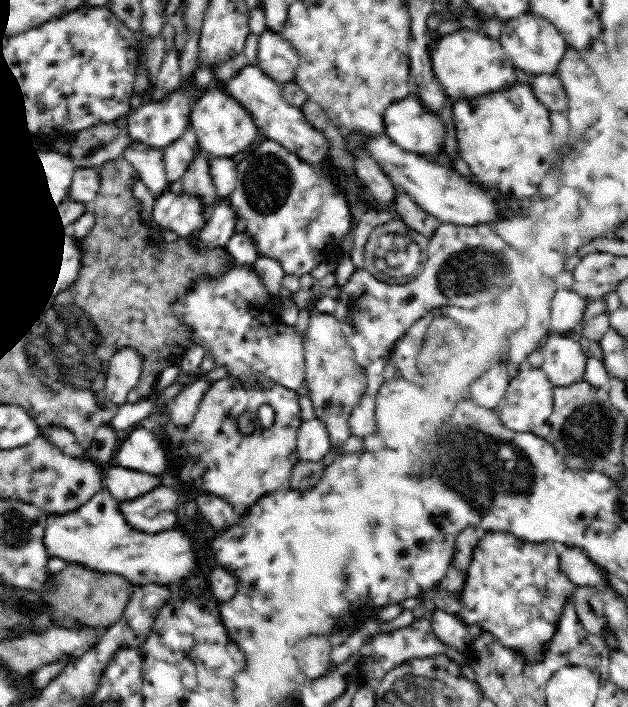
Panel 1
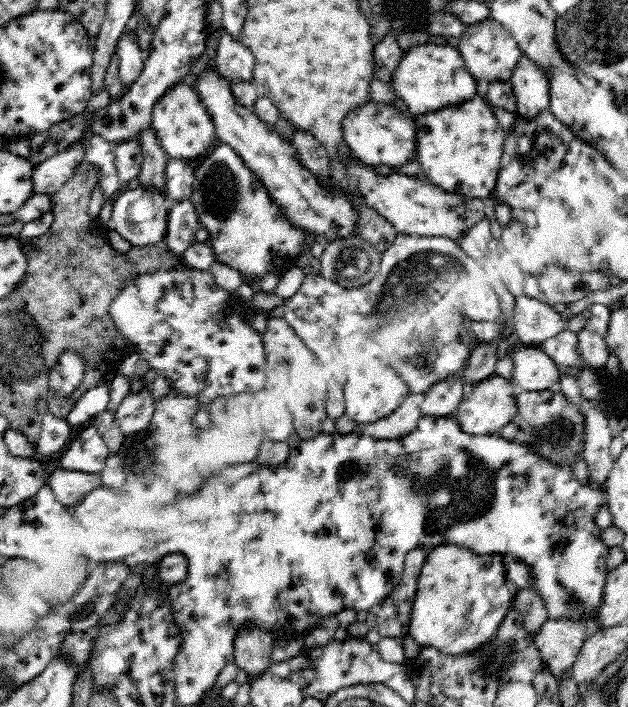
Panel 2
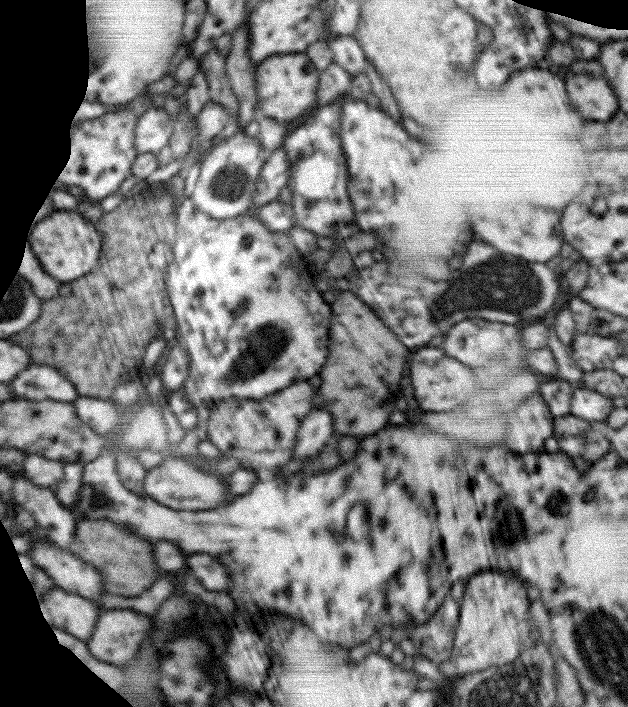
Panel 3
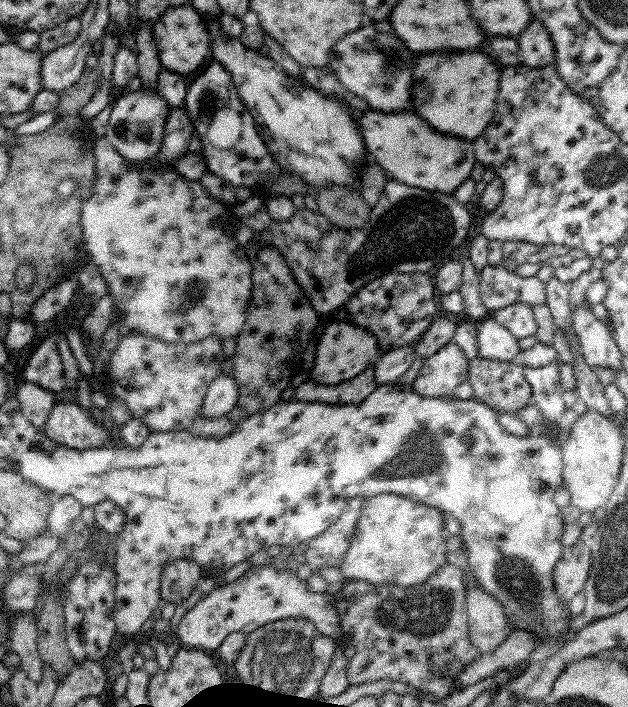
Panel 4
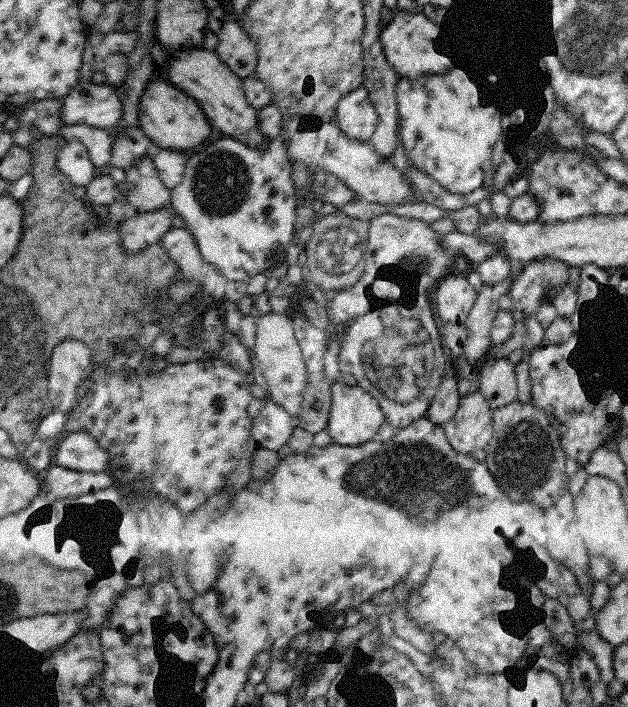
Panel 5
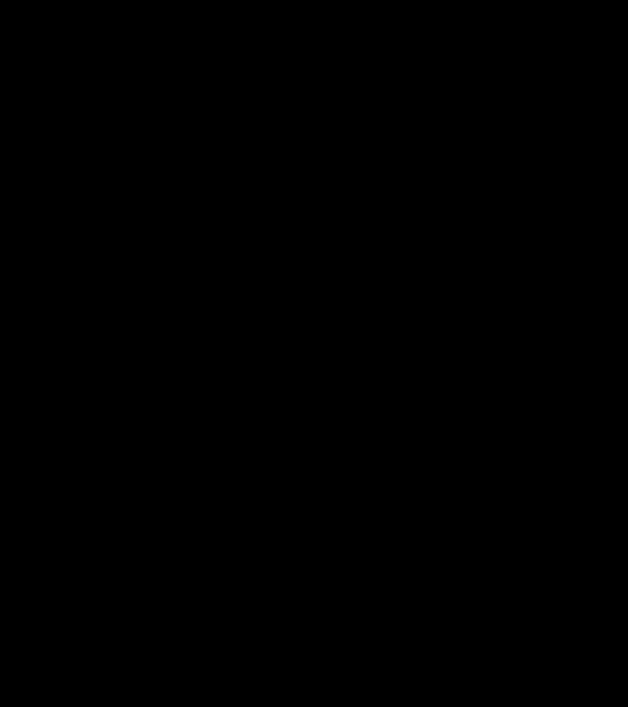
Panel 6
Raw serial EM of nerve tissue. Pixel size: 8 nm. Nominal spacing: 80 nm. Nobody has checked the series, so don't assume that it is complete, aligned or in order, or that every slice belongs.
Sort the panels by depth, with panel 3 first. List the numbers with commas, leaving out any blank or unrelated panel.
3, 4, 2, 1, 5

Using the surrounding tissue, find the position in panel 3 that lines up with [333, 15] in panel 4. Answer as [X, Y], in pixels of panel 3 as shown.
[445, 79]

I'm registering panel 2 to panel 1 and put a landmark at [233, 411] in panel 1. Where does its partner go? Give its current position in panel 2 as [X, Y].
[190, 407]

